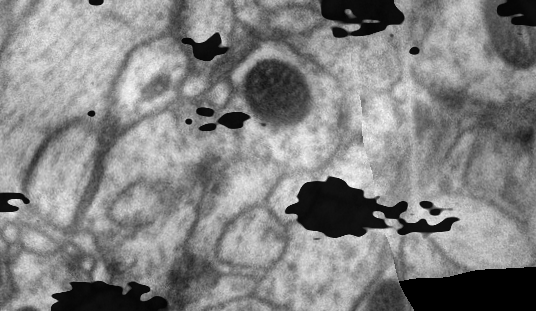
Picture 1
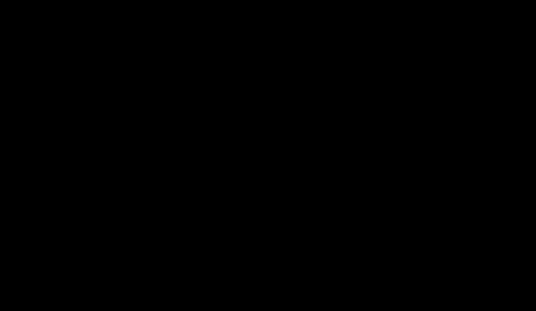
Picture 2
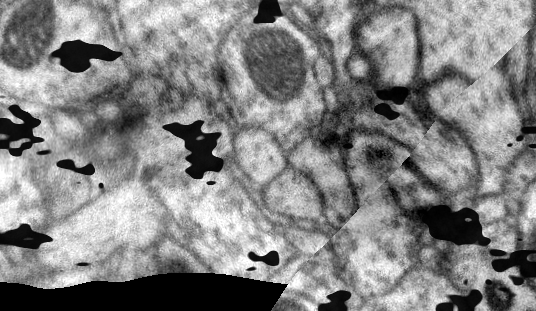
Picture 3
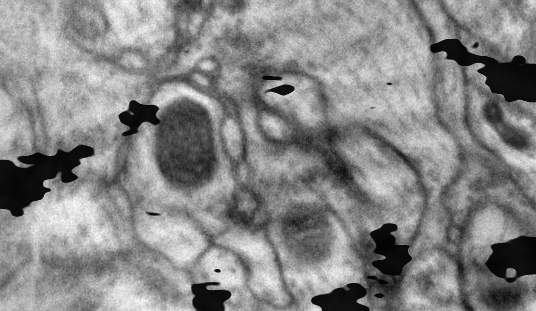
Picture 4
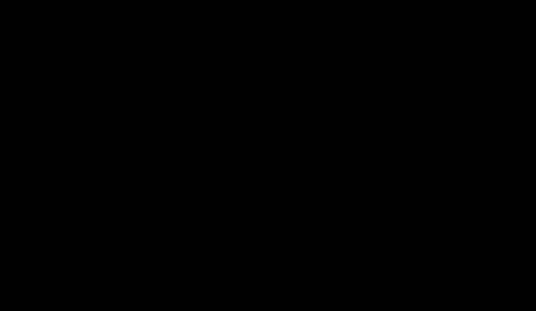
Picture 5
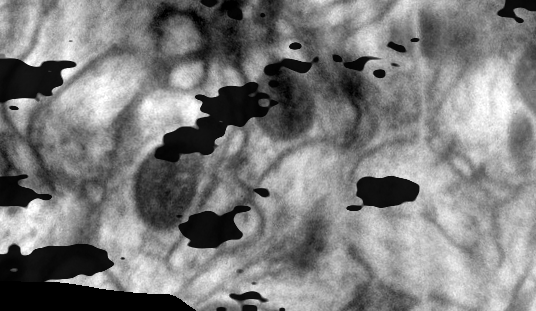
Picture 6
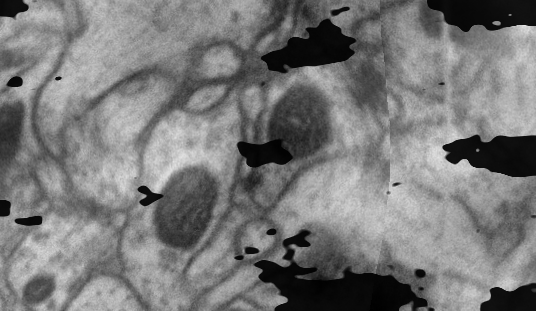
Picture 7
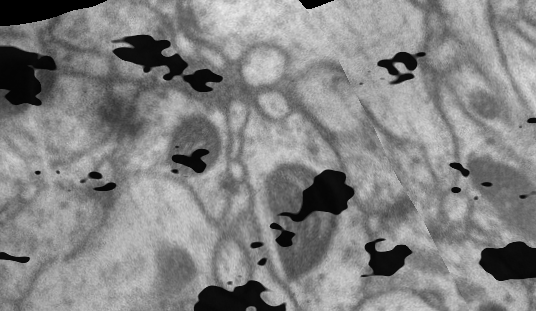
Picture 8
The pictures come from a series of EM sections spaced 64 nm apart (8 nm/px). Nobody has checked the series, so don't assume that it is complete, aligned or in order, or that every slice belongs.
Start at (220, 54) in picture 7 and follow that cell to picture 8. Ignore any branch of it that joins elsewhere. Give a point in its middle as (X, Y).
(261, 68)

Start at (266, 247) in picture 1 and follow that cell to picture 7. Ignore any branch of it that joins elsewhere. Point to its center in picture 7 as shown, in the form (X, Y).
(256, 240)

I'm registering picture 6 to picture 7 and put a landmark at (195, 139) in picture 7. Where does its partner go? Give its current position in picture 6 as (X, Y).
(186, 118)

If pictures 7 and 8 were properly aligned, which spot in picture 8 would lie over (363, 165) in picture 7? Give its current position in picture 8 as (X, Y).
(129, 187)

